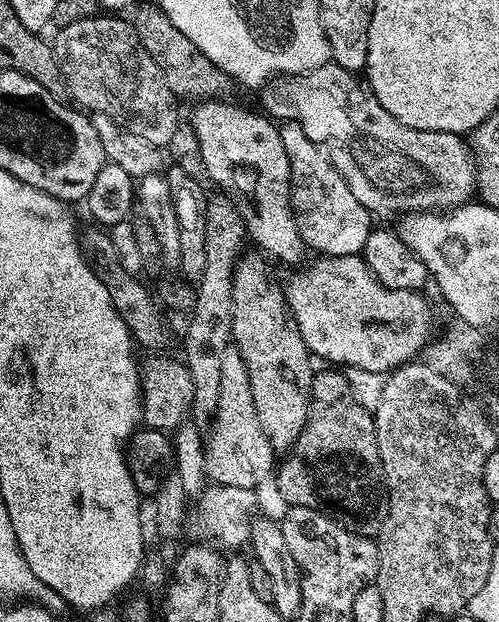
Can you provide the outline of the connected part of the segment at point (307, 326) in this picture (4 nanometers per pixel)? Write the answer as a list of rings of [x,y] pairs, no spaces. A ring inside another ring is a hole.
[[[352,254],[351,256],[317,256],[317,257],[314,257],[314,259],[315,259],[314,262],[311,263],[310,266],[302,265],[300,268],[297,268],[297,269],[302,268],[302,270],[295,271],[294,274],[290,276],[289,283],[287,283],[287,284],[284,283],[284,286],[283,286],[283,293],[285,296],[285,305],[289,307],[289,317],[292,318],[293,323],[295,323],[295,325],[297,326],[297,331],[299,332],[299,336],[303,340],[303,344],[309,350],[310,355],[312,355],[312,357],[314,359],[322,358],[322,360],[325,361],[322,363],[325,363],[325,364],[336,364],[338,367],[341,367],[341,368],[346,368],[345,366],[354,366],[355,369],[366,370],[366,372],[369,374],[381,374],[380,376],[385,376],[385,375],[388,375],[390,372],[396,370],[398,366],[404,366],[405,363],[414,361],[414,359],[416,359],[418,357],[421,350],[424,349],[424,347],[426,345],[428,345],[428,343],[434,337],[433,310],[431,307],[429,307],[428,300],[424,298],[426,296],[424,293],[421,293],[421,292],[418,292],[415,290],[389,290],[389,289],[387,289],[387,287],[384,286],[383,284],[379,284],[379,280],[376,278],[375,275],[373,275],[373,273],[371,272],[371,268],[367,268],[365,259],[364,259],[364,257],[362,257],[361,254]]]

